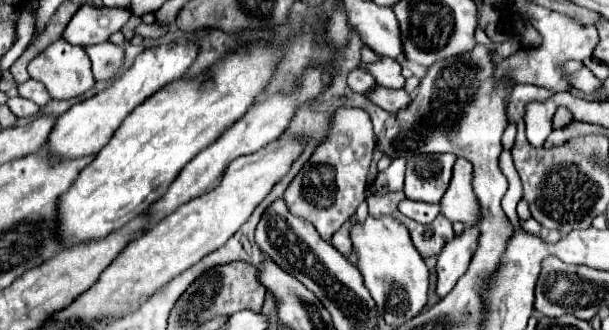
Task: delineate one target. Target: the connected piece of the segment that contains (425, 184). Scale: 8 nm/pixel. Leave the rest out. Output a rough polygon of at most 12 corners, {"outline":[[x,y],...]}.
{"outline":[[416,154],[406,162],[408,200],[436,204],[456,158]]}

